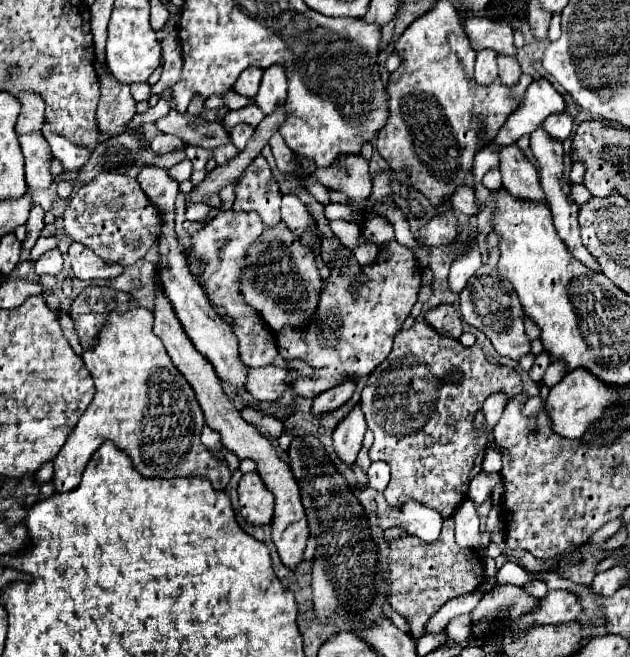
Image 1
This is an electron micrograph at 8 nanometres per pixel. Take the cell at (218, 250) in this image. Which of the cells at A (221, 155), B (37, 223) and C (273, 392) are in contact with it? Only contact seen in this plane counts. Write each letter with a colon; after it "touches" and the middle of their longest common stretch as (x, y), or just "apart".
A: apart
B: apart
C: touches (260, 366)

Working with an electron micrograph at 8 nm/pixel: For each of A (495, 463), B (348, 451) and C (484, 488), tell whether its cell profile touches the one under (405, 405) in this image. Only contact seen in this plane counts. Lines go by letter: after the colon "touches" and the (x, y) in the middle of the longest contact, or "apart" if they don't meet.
A: touches (484, 456)
B: touches (363, 415)
C: touches (471, 480)

